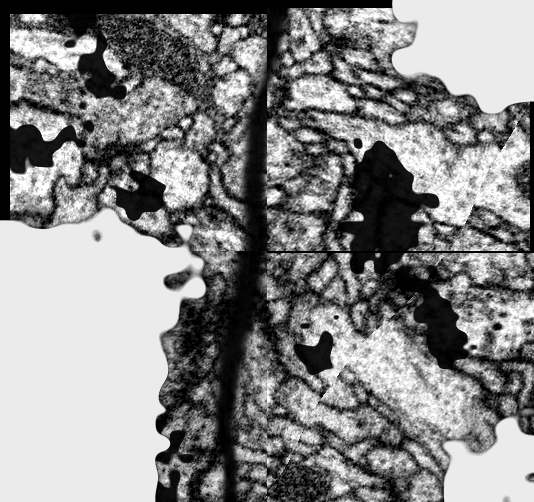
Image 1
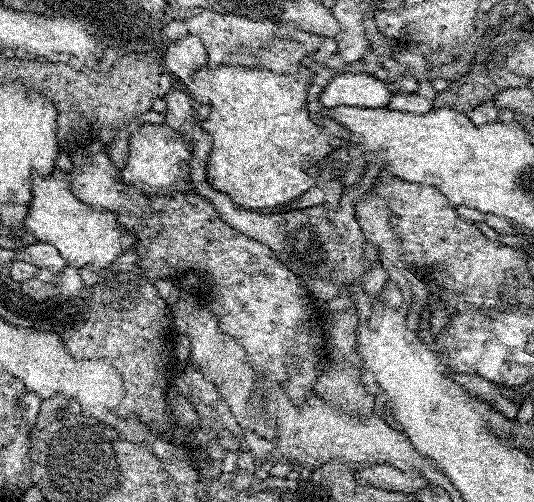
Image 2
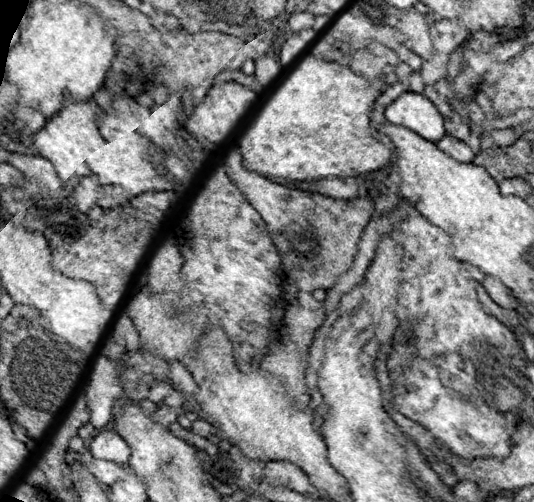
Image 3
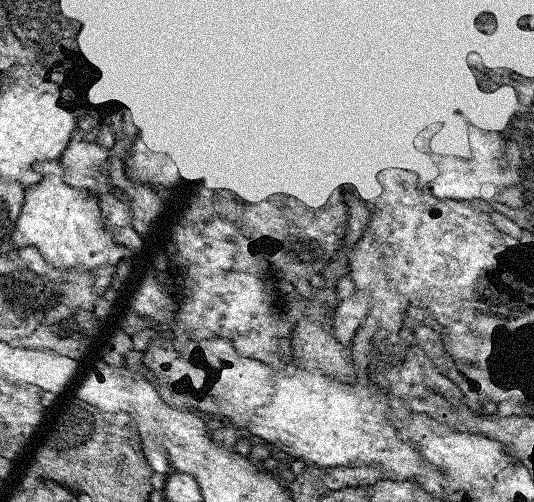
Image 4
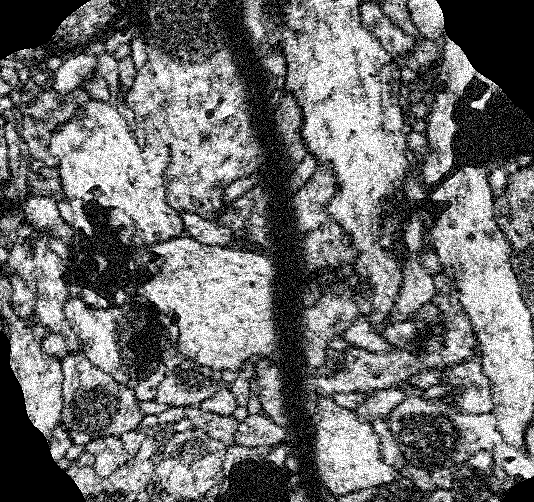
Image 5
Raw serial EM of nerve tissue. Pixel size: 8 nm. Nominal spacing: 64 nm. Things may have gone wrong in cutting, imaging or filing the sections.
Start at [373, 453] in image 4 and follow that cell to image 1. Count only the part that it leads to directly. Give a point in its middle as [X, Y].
[352, 427]

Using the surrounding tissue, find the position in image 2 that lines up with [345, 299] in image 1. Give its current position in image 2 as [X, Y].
[401, 298]

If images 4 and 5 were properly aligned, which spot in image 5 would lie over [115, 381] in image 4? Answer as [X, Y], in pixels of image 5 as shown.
[465, 263]

